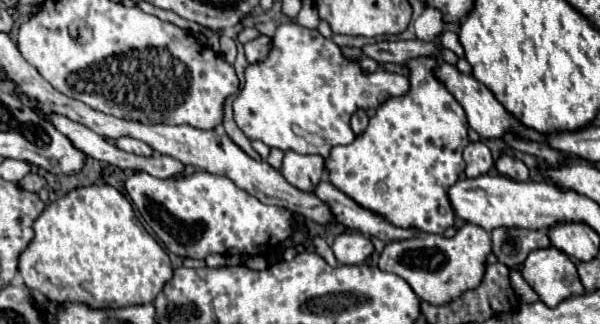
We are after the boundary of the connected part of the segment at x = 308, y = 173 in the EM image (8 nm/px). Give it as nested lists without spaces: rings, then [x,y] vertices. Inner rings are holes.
[[[288,150],[280,172],[294,188],[314,192],[316,184],[324,176],[324,158],[318,154],[296,154],[294,150]]]

